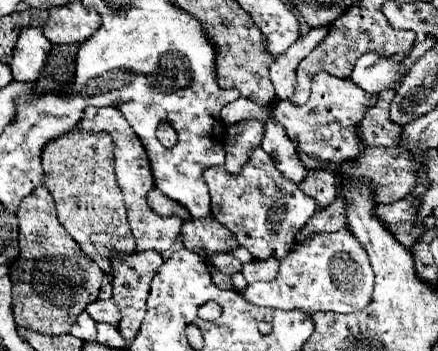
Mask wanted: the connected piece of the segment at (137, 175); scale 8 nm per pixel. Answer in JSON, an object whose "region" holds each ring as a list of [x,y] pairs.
{"region":[[[98,108],[98,114],[94,120],[82,120],[80,122],[80,130],[84,132],[106,132],[112,136],[114,140],[114,166],[116,166],[116,178],[118,184],[122,188],[124,194],[124,202],[128,208],[128,224],[132,228],[132,234],[136,238],[136,246],[140,252],[144,250],[154,250],[158,254],[166,252],[172,248],[172,244],[176,242],[178,234],[180,234],[180,218],[174,216],[158,216],[146,202],[146,194],[154,188],[154,180],[150,176],[150,164],[148,164],[148,156],[140,144],[140,138],[136,136],[136,132],[132,132],[132,126],[124,120],[124,116],[120,116],[118,108]]]}

